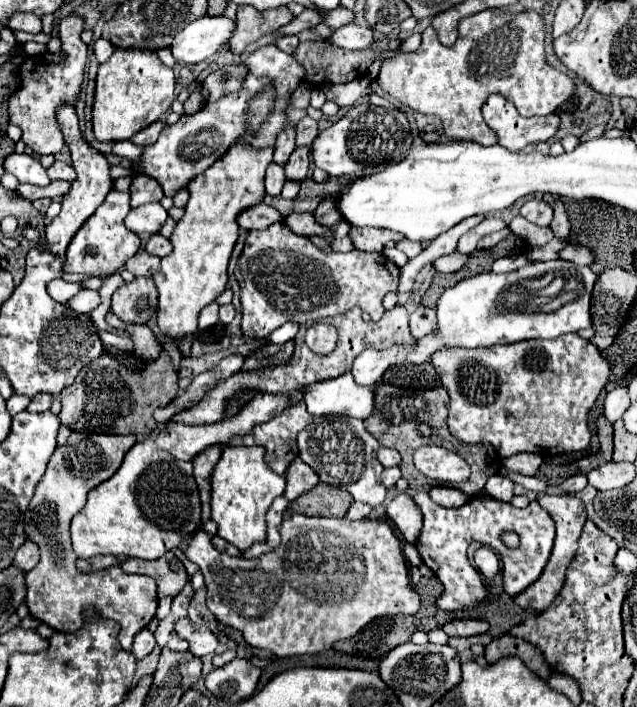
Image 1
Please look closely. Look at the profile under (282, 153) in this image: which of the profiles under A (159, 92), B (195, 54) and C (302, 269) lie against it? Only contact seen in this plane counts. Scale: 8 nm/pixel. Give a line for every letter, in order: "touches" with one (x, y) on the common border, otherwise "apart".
A: apart
B: apart
C: apart

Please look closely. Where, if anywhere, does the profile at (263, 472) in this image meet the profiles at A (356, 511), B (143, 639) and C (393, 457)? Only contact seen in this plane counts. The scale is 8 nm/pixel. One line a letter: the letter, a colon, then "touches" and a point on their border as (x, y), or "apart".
A: apart
B: apart
C: apart

